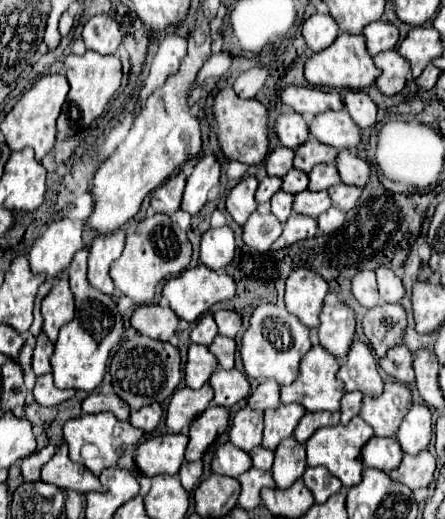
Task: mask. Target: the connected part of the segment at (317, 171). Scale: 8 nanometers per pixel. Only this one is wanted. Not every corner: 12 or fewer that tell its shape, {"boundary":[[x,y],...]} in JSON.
{"boundary":[[317,164],[309,172],[311,190],[329,190],[341,182],[335,164]]}

